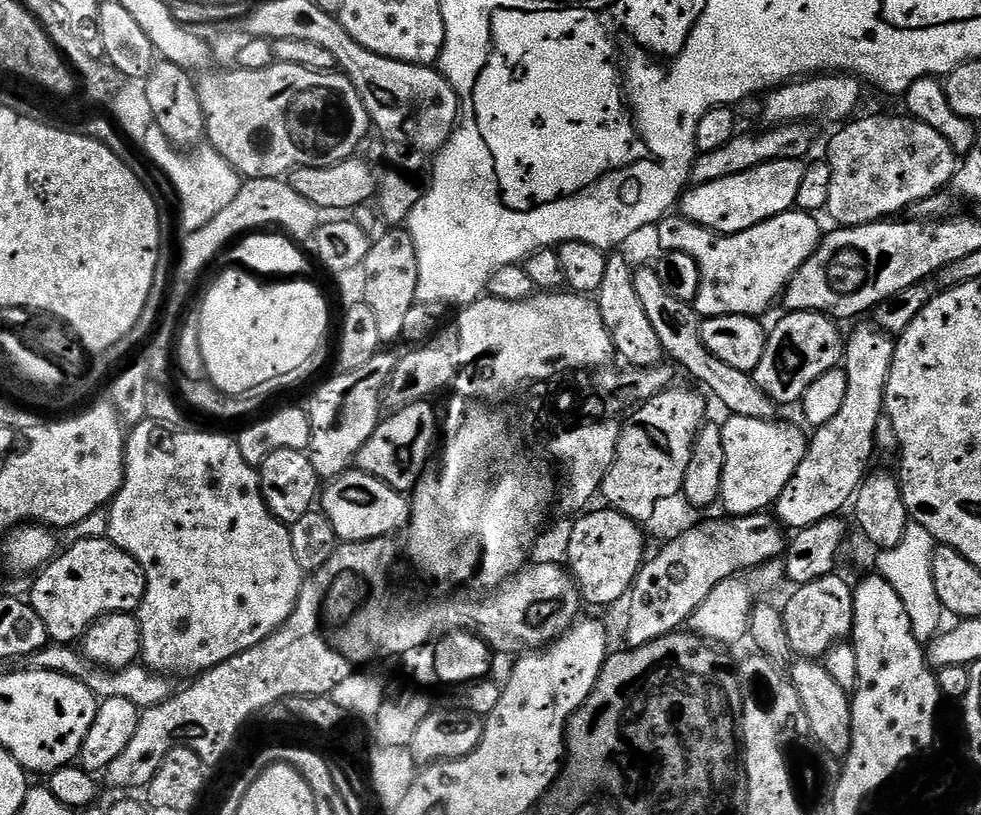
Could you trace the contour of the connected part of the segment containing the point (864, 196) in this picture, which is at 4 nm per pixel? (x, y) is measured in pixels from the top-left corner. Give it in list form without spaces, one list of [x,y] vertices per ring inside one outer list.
[[[864,116],[861,120],[853,119],[845,123],[841,127],[845,128],[829,142],[826,159],[830,166],[830,198],[826,212],[837,220],[837,225],[857,228],[895,217],[892,216],[895,212],[903,208],[911,209],[920,200],[930,198],[947,189],[948,183],[953,183],[958,153],[952,149],[952,143],[942,138],[934,126],[926,126],[921,120],[908,116]]]

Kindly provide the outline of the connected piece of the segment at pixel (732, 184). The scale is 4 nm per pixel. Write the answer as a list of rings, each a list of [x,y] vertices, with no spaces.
[[[772,160],[768,164],[759,164],[742,174],[734,174],[730,178],[718,178],[718,182],[706,182],[689,187],[678,201],[679,211],[687,220],[692,220],[712,232],[720,232],[724,236],[738,234],[742,230],[750,230],[770,218],[796,208],[798,190],[802,187],[805,165],[800,160]]]

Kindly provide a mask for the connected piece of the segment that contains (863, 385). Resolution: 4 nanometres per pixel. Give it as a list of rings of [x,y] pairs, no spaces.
[[[864,324],[856,328],[846,340],[842,367],[846,374],[846,399],[843,400],[838,414],[830,418],[821,428],[811,433],[808,441],[808,453],[802,458],[798,470],[794,470],[794,478],[786,482],[786,490],[776,500],[774,515],[781,525],[788,530],[801,530],[843,513],[843,508],[853,503],[856,492],[869,475],[868,463],[872,460],[872,452],[876,448],[876,427],[880,417],[885,415],[884,395],[886,382],[890,378],[892,359],[896,349],[896,340],[885,329],[879,326]]]

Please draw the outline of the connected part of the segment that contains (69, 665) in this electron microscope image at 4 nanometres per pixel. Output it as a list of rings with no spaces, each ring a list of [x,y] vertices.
[[[53,643],[44,648],[41,652],[36,652],[30,657],[30,664],[38,672],[57,672],[72,676],[76,680],[81,680],[86,687],[100,700],[106,698],[127,698],[129,702],[137,704],[141,710],[158,706],[162,701],[167,700],[173,695],[174,687],[167,675],[159,672],[153,672],[147,666],[141,666],[139,663],[132,664],[128,668],[111,669],[96,664],[89,660],[83,651],[66,644]]]

